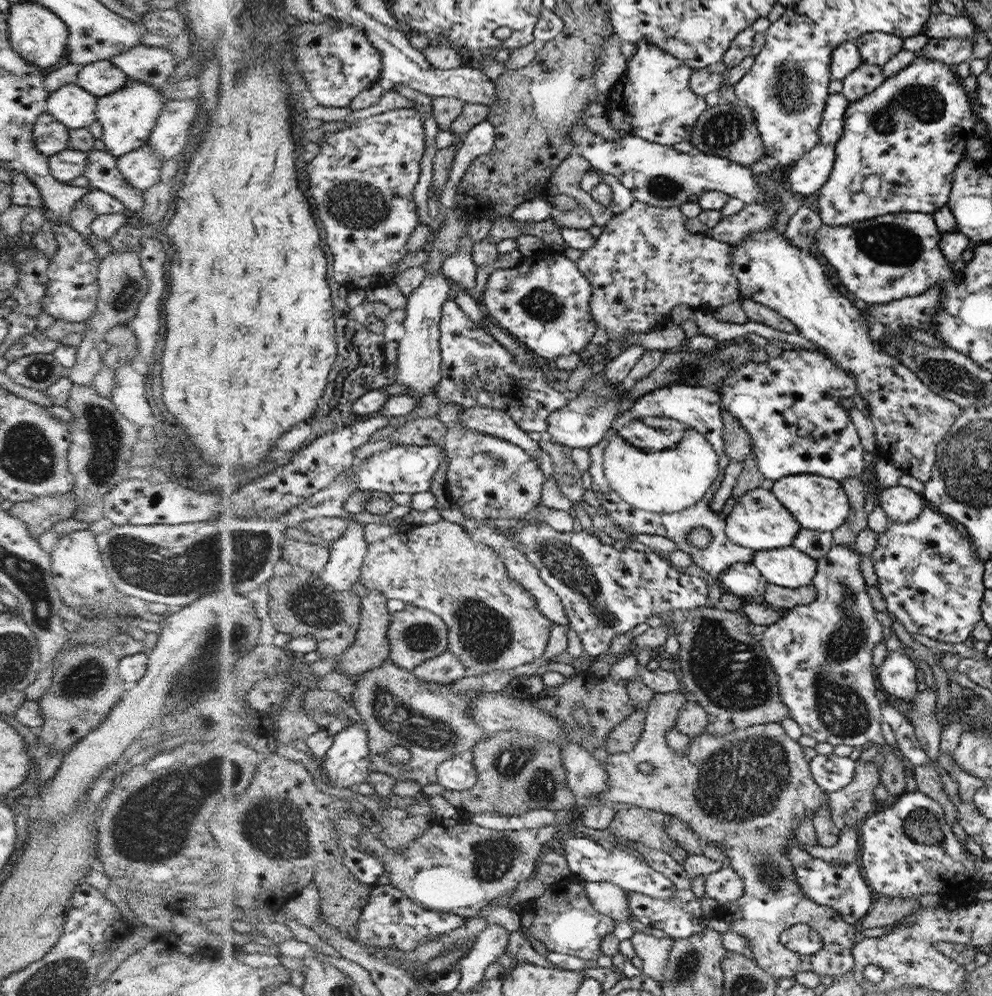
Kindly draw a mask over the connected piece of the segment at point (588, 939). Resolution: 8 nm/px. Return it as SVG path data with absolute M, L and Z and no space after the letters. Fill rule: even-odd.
M570 880L560 887L547 890L541 897L532 899L528 912L522 914L521 930L526 936L531 936L540 941L550 952L559 952L577 956L584 960L594 960L601 955L602 940L616 930L616 921L613 917L606 916L593 907L592 901L585 892L583 883L577 880Z

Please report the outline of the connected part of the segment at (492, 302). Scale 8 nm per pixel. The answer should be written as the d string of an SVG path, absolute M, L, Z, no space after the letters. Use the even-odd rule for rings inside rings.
M568 244L562 251L545 247L537 255L523 257L515 267L496 269L488 277L482 297L482 303L484 302L484 306L488 310L489 318L542 362L554 361L558 356L566 356L584 350L596 332L593 314L590 314L592 304L588 304L588 302L592 302L591 281L588 277L582 276L581 269L576 268L576 264L572 260L568 260L562 254L556 256L554 252L566 252L566 256L572 258L575 249L569 247Z

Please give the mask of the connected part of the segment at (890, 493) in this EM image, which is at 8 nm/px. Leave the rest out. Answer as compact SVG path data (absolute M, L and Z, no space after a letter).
M901 485L877 489L875 500L891 522L912 522L928 507L922 493Z

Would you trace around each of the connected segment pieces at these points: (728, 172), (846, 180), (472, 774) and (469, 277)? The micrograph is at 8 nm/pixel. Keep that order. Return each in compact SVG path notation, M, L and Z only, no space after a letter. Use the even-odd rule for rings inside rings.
M585 124L573 128L572 139L578 145L576 153L591 162L591 168L612 174L620 184L632 191L636 201L654 207L670 208L698 199L704 192L724 192L745 204L764 204L766 192L760 189L752 170L728 159L704 153L680 153L671 146L648 142L636 136L608 140L593 133Z
M919 53L915 61L856 102L849 103L844 117L844 132L835 144L837 160L829 181L812 202L823 224L848 226L878 216L922 212L933 215L949 203L953 176L965 157L966 141L974 135L975 114L950 72L950 65L929 60Z
M465 752L444 761L439 770L439 780L446 789L466 791L474 787L477 770L473 763L473 753Z
M469 235L462 239L460 251L452 256L447 256L441 266L441 271L448 276L454 283L464 282L468 288L476 286L477 266L472 260L472 248L474 243Z

